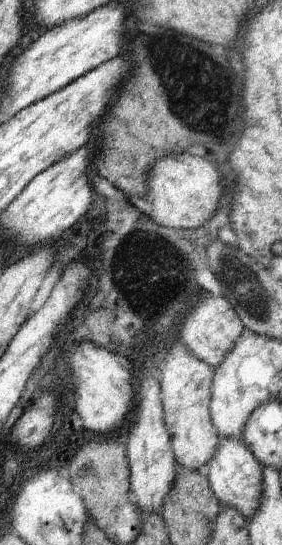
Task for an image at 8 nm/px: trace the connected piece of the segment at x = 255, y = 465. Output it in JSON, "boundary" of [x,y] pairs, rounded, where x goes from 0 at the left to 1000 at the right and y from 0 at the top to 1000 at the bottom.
{"boundary":[[[823,802],[784,804],[770,837],[741,848],[727,868],[791,927],[844,938],[872,958],[911,943],[933,906],[929,855],[858,809]]]}

